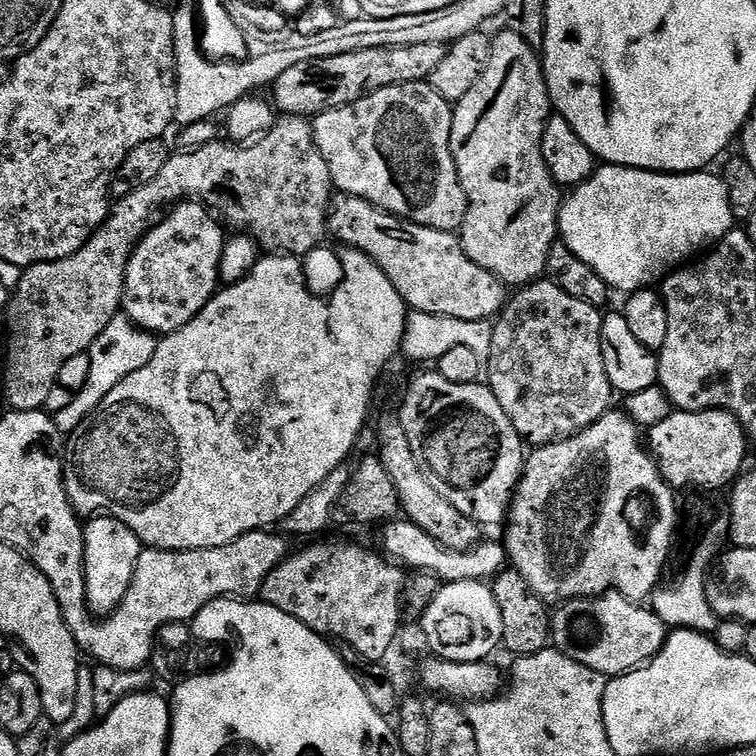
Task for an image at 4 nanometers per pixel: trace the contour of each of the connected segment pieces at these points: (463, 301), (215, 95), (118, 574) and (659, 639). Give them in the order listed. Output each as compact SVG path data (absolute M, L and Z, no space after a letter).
M343 194L337 195L332 201L328 213L328 231L341 240L341 245L356 248L371 258L384 271L386 278L394 282L394 288L398 290L398 294L402 294L404 303L411 311L438 314L446 318L462 318L462 322L491 321L504 311L504 306L510 299L506 285L497 276L490 274L490 270L482 270L478 262L468 257L456 232L443 232L421 224L411 224L399 216L380 211L362 198Z
M181 31L174 38L176 89L178 90L175 123L180 126L215 117L217 115L215 112L227 113L233 104L257 91L256 72L252 72L252 80L248 80L248 72L244 72L241 61L215 60L209 58L206 52L204 57L203 50L205 52L199 35L191 36L190 33Z
M97 514L84 524L84 585L88 609L97 617L108 616L126 598L141 551L138 534L118 518Z
M605 591L603 596L579 596L576 600L565 600L555 605L551 613L551 647L558 652L565 652L569 660L578 662L606 678L624 676L636 668L642 668L662 650L668 640L670 628L651 607L635 600L627 600L618 591Z

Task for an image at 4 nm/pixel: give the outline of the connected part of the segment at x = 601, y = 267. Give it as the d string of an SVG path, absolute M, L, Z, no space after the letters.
M616 164L597 167L587 182L577 184L563 197L559 239L574 250L598 278L607 282L609 289L616 291L617 288L623 294L631 294L641 288L652 288L655 280L656 283L663 281L677 266L691 261L732 231L734 221L724 181L719 175L711 176L710 173L708 170L675 174L643 172L641 168L619 168Z

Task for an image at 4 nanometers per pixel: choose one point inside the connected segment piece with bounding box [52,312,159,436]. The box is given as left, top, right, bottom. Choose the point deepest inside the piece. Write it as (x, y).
(122, 348)

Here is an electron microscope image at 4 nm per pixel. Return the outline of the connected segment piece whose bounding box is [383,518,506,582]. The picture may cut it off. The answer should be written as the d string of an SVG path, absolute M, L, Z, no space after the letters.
M397 518L383 529L384 548L393 561L399 562L405 569L419 570L422 572L435 572L441 582L462 582L463 580L491 581L497 573L506 566L506 553L503 543L485 539L467 552L444 548L426 530L422 530L417 524L413 524L407 518Z

